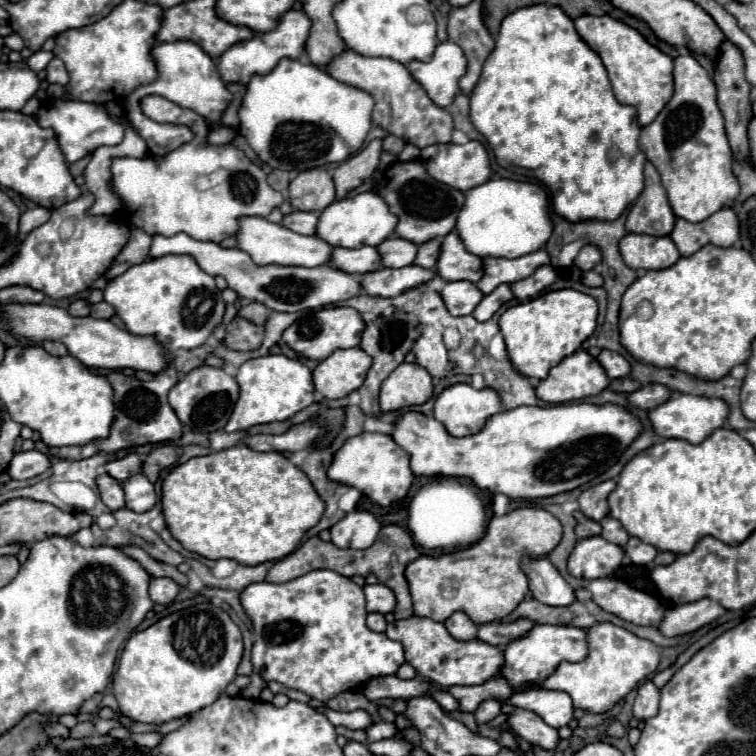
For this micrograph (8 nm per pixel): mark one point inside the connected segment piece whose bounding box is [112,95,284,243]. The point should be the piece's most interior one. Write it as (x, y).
(202, 190)

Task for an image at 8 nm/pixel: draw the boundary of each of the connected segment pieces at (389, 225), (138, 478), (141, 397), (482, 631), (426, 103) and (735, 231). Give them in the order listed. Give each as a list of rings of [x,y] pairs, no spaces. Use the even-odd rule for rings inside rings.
[[[366,191],[328,205],[320,213],[316,235],[326,243],[330,243],[332,247],[350,247],[350,249],[358,249],[364,245],[376,247],[394,233],[396,223],[398,223],[398,217],[390,213],[386,201],[382,201],[382,197],[378,197],[378,193],[374,191]]]
[[[142,473],[130,477],[122,485],[124,485],[126,507],[128,509],[132,509],[136,513],[146,513],[146,511],[150,511],[156,505],[156,501],[158,501],[156,489]]]
[[[170,365],[162,373],[158,373],[152,381],[136,381],[132,377],[124,377],[122,373],[110,373],[108,375],[112,387],[114,387],[114,403],[116,403],[116,421],[112,425],[110,437],[92,441],[88,445],[80,447],[52,447],[50,455],[68,459],[68,461],[80,461],[86,457],[92,457],[96,451],[104,453],[116,453],[120,449],[128,447],[138,447],[138,445],[148,445],[148,443],[164,443],[164,441],[178,441],[182,435],[182,423],[178,421],[176,413],[168,405],[168,391],[178,383],[178,373],[176,367]]]
[[[518,619],[514,623],[486,623],[478,627],[478,639],[496,647],[506,647],[510,641],[524,637],[536,623],[530,619]]]
[[[346,49],[342,55],[338,55],[326,67],[326,71],[328,71],[328,75],[332,75],[338,81],[370,93],[376,101],[372,121],[378,127],[386,129],[388,133],[398,133],[396,137],[404,139],[406,143],[412,143],[412,145],[424,149],[426,145],[452,141],[452,131],[454,131],[452,115],[446,109],[434,105],[430,101],[430,97],[426,97],[426,91],[422,89],[422,85],[418,85],[418,81],[414,81],[414,77],[410,77],[410,71],[406,69],[406,65],[402,65],[394,59],[364,57],[356,51]],[[388,111],[390,111],[390,117],[388,117]],[[404,125],[406,125],[406,135],[404,135]]]
[[[724,207],[700,223],[676,219],[670,239],[676,243],[680,255],[684,257],[696,253],[708,243],[716,247],[732,247],[740,239],[738,217],[734,209]]]

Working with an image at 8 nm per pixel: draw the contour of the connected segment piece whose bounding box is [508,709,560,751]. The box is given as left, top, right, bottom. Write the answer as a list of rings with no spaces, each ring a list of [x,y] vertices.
[[[514,709],[510,713],[510,729],[514,735],[518,735],[520,739],[528,741],[530,745],[538,745],[542,749],[556,749],[560,737],[558,737],[558,729],[546,725],[534,711],[526,711],[526,709]]]

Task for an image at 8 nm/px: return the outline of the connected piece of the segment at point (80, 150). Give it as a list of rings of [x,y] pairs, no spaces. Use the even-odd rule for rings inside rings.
[[[74,99],[44,101],[38,115],[36,115],[36,121],[40,127],[50,127],[56,131],[60,149],[66,155],[68,163],[74,163],[82,157],[90,155],[94,149],[98,149],[98,145],[118,145],[118,141],[122,141],[124,129],[126,129],[126,125],[122,125],[120,121],[112,119],[106,113],[104,105],[84,103],[84,101],[74,101]]]

